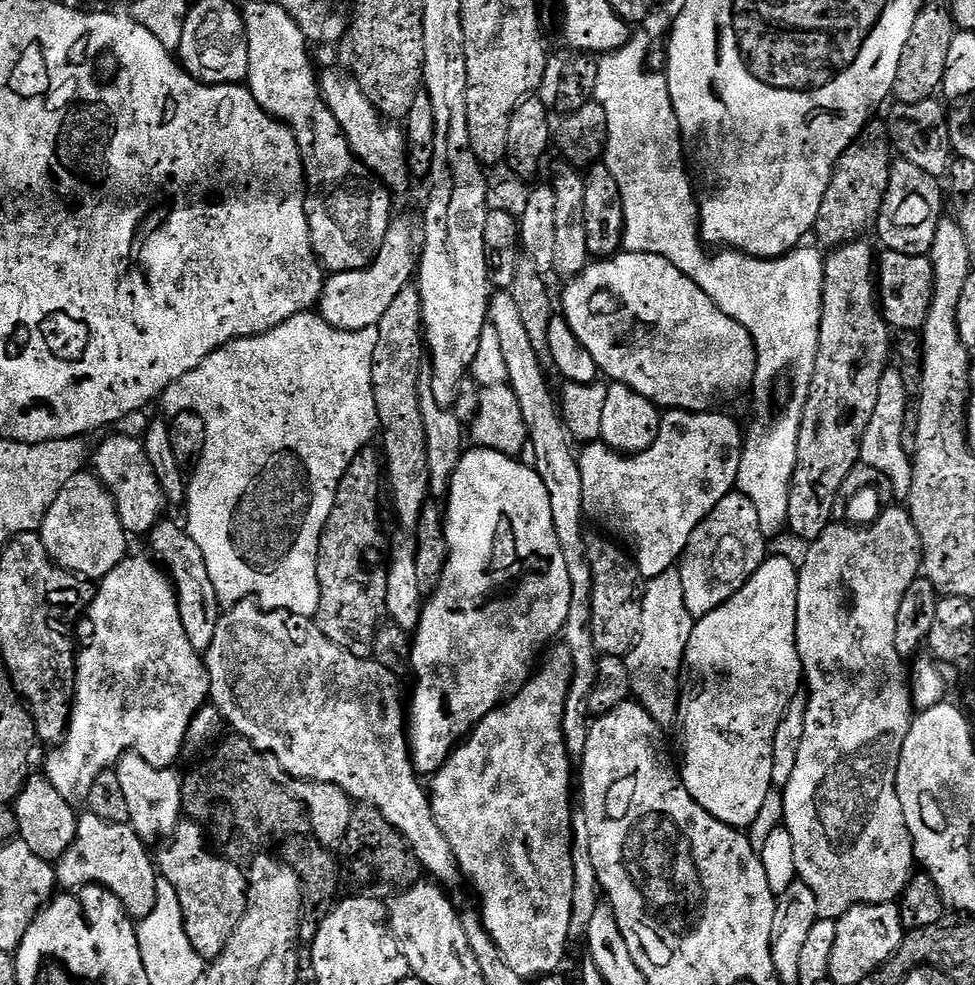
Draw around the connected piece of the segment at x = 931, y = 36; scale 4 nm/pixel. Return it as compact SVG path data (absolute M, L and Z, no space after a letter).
M925 3L918 18L914 18L914 30L910 30L910 38L902 50L902 58L898 62L898 78L894 78L892 87L892 96L899 103L917 104L933 99L940 83L949 75L948 55L952 52L952 35L958 32L958 28L951 11L943 3L940 4Z

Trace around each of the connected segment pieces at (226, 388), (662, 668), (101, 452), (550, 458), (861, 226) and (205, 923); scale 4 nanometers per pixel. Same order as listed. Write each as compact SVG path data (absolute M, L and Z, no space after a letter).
M309 310L307 312L299 312L294 314L294 318L286 318L286 322L282 322L278 326L274 326L269 332L263 332L257 336L244 336L241 340L231 340L229 344L222 345L218 350L214 350L207 356L202 363L194 366L194 370L190 370L190 374L182 374L182 378L178 378L168 387L162 397L162 404L172 408L176 412L197 412L204 423L204 453L199 464L195 465L196 472L186 484L186 509L188 508L188 524L186 523L186 531L189 536L194 538L194 542L198 546L198 550L202 550L202 558L206 562L206 570L210 574L210 582L214 582L214 590L219 598L221 605L231 606L240 604L249 598L255 598L265 609L279 610L281 612L291 612L293 616L315 617L317 610L320 609L320 575L318 574L318 566L316 563L320 560L321 547L320 535L324 533L326 522L330 518L330 510L334 510L334 498L338 490L338 482L342 482L342 474L346 474L346 470L350 466L350 462L354 462L354 458L362 449L369 447L373 443L372 439L377 439L380 432L380 419L378 418L378 406L374 402L374 386L372 385L372 359L374 358L374 346L378 346L378 330L376 327L367 328L366 330L354 330L347 332L346 330L338 330L334 326L330 326L330 322L326 322L320 317L319 311Z
M672 566L645 583L639 638L623 661L630 678L631 691L646 710L657 712L665 704L666 697L677 695L685 650L695 621L695 617L686 609L679 567Z
M113 434L101 442L90 456L90 464L93 464L94 475L112 496L113 502L120 515L120 521L129 537L147 537L157 524L161 523L160 516L166 509L164 491L150 466L150 462L144 453L144 446L140 440L129 436Z
M500 290L491 297L488 306L490 326L498 330L498 339L502 345L502 354L506 357L508 371L507 385L517 396L518 407L522 412L527 428L527 443L532 448L532 460L538 478L542 478L542 486L546 486L546 494L550 496L550 514L554 520L554 534L558 536L558 546L562 546L562 558L566 558L566 570L570 570L573 578L587 578L590 574L590 551L584 541L584 524L586 517L582 502L582 477L579 474L577 453L573 450L564 425L558 400L552 397L548 389L548 380L544 377L545 365L540 363L538 354L534 354L534 346L530 346L530 337L526 334L526 326L522 326L522 317L518 314L518 306L514 298L506 290Z
M869 123L853 140L852 145L836 159L836 167L832 169L826 194L816 215L814 237L816 236L815 243L821 249L833 250L852 241L859 241L876 227L876 220L882 210L883 195L887 190L889 165L894 160L888 129L883 123L876 123Z
M187 822L177 824L172 835L167 837L165 844L168 845L161 850L160 860L158 856L158 872L163 879L170 882L170 886L174 886L174 890L178 894L180 905L184 911L184 926L188 930L188 937L196 948L197 954L205 958L214 958L226 946L226 942L232 937L238 922L242 922L245 910L248 909L248 882L243 867L240 869L231 859L221 858L215 851L212 853L204 849L206 832L199 823L188 823L192 824L187 824Z

